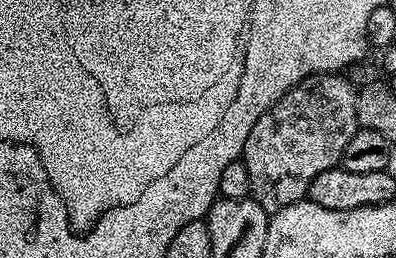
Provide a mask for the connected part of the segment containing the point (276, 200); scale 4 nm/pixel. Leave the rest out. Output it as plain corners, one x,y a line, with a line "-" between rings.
340,73
330,75
312,75
303,79
282,101
278,101
270,110
263,113
250,129
250,137
246,137
246,145
242,162
250,173
251,198
255,199
262,209
275,213
286,205
301,202
307,196
310,185
320,173
337,166
343,160
346,145
356,136
358,130
358,109
356,108
355,86
344,80

